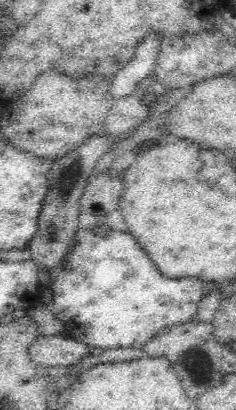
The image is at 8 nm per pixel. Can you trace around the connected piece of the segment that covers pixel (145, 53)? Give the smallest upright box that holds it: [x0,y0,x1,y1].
[109,33,161,99]

